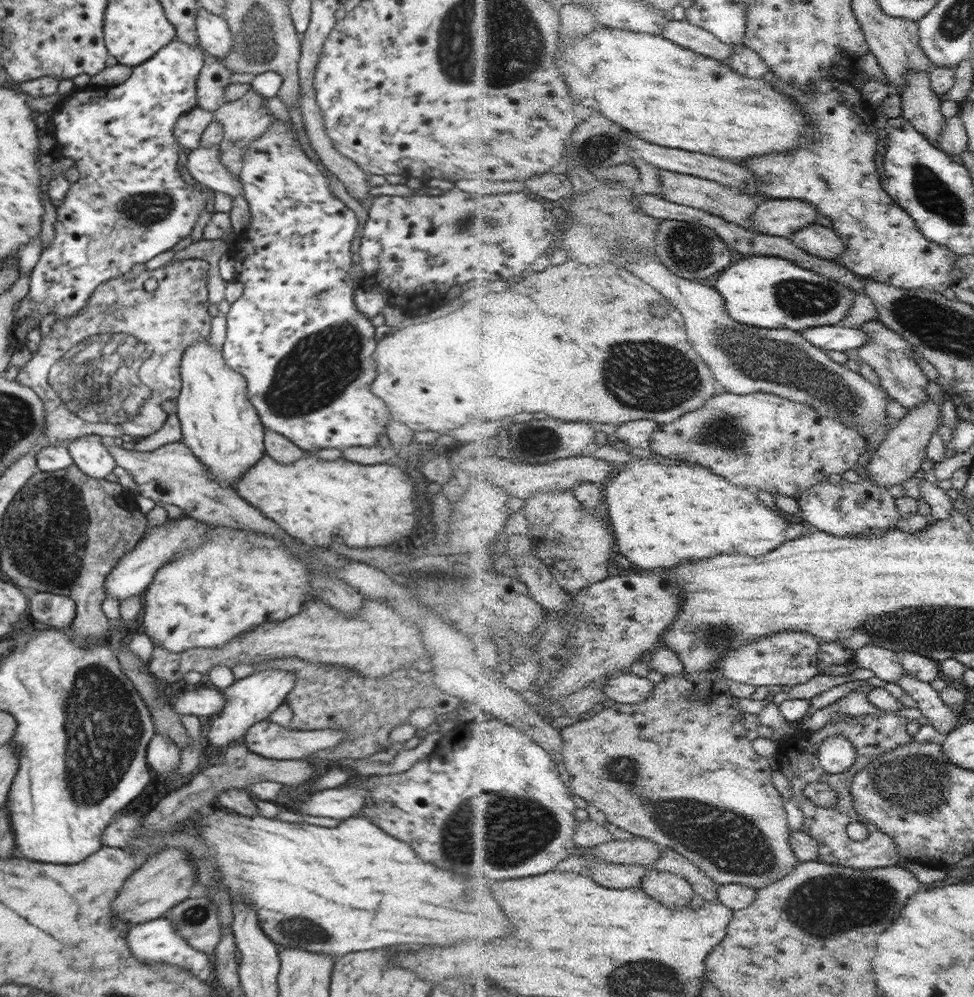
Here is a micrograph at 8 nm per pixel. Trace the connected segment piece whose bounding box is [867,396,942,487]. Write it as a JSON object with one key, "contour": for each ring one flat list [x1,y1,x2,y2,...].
{"contour":[[929,396,917,409,910,410,906,417,893,426,893,431,890,432,886,442,873,454,867,468,872,481,891,487,914,478,916,472,920,470,922,460,926,458,926,446,930,442,930,437,940,428,941,420,941,406,936,405]]}

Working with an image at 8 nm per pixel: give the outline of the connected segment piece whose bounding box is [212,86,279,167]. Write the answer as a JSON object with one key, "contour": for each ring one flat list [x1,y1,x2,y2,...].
{"contour":[[252,86,250,92,246,92,242,98,228,101,222,106,219,106,213,113,213,120,219,122,223,128,223,139,219,142,219,159,224,166,236,167,241,164,243,154,247,151,247,146,253,140,258,139,267,131,271,125,279,123,278,119,268,111,266,100,257,94]]}

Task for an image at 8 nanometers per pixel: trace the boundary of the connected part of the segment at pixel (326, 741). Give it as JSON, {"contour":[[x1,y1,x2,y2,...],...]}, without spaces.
{"contour":[[267,718,254,723,243,736,243,742,250,752,264,758,274,760,306,760,308,756,314,757,320,750,328,750,338,746,347,737,346,731,337,729,317,729,313,731,293,730,280,726]]}

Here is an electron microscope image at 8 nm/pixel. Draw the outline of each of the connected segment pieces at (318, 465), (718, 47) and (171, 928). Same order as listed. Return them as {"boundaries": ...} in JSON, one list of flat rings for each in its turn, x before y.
{"boundaries":[[[305,451,305,453,290,464,282,464,277,460,274,460,271,456,264,455,257,463,253,464,253,467,249,468,249,471,245,472,245,475,238,479,231,488,234,489,250,506,257,508,262,514,266,515,270,520,273,520,282,530,285,530,292,537,300,540,302,544,306,544,312,547,328,548,334,543,339,543,344,546,350,546,350,548,364,548,364,546,384,546,384,544,392,544,396,540,400,540,404,534,410,536,412,530,416,528,416,508,414,508,414,499,416,494,414,487,418,484,412,484,410,478,404,471,402,471,397,462,388,462,382,464,364,465,357,462,350,462,346,459,336,459,334,461,322,460,313,452]],[[672,19,666,26,663,35,678,44,689,48,706,56,714,57,718,60,730,60,735,53,735,45,724,42,716,34,707,28,696,26,686,20]],[[164,917,150,920,149,922,140,924,140,926,136,926,136,928,132,928,130,934,128,934,128,946,130,946,132,954,138,960,142,960,144,964,154,962,154,964,164,963,174,965,175,967,182,967,203,981,206,981,206,978,212,974,212,970,215,970,213,956,200,952,193,946,190,946,182,938,175,925]]]}

